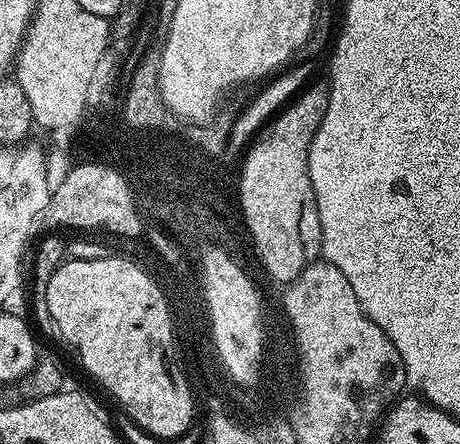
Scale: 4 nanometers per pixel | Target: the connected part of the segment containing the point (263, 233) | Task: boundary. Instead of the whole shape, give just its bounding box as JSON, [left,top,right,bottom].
[244,82,329,285]

